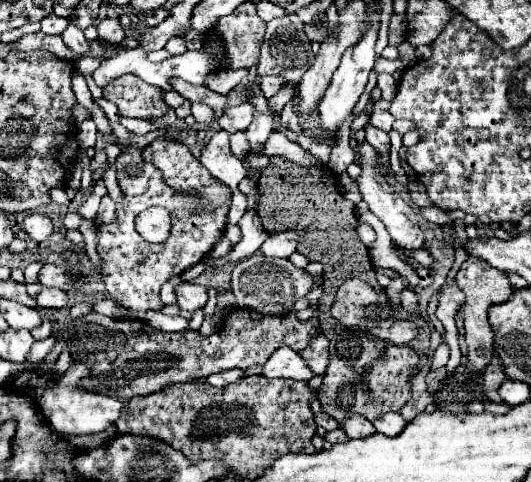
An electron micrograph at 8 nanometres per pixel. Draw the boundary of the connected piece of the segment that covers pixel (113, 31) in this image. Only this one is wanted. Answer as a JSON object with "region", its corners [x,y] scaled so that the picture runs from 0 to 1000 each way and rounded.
{"region":[[[196,37],[185,50],[185,66],[188,66],[188,79],[215,79],[215,91],[234,83],[234,62],[226,58],[222,41],[215,41],[215,37]]]}

